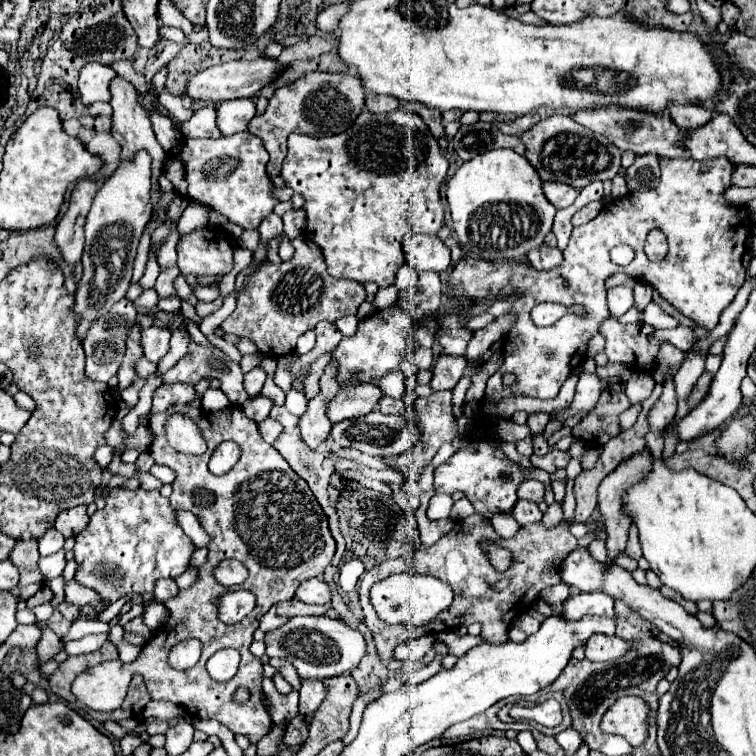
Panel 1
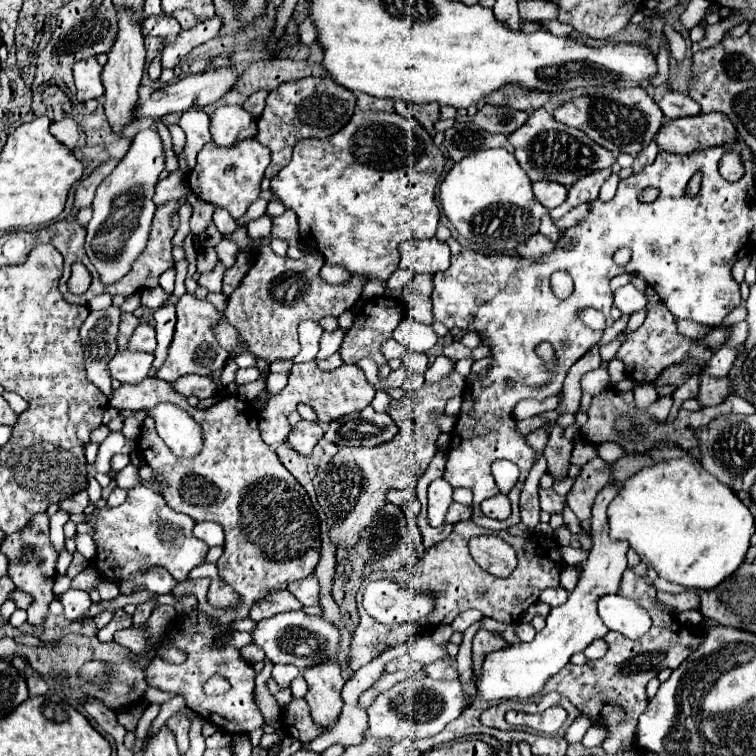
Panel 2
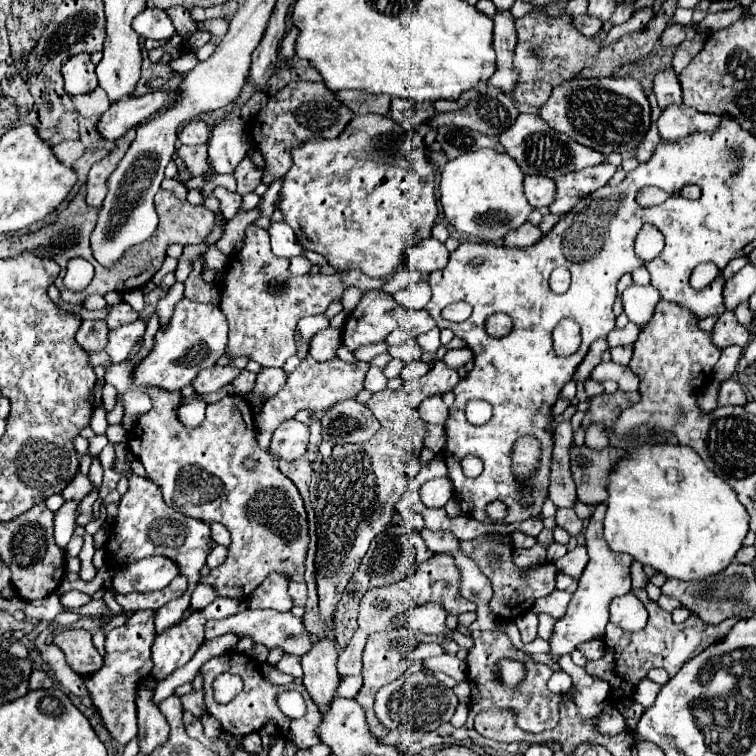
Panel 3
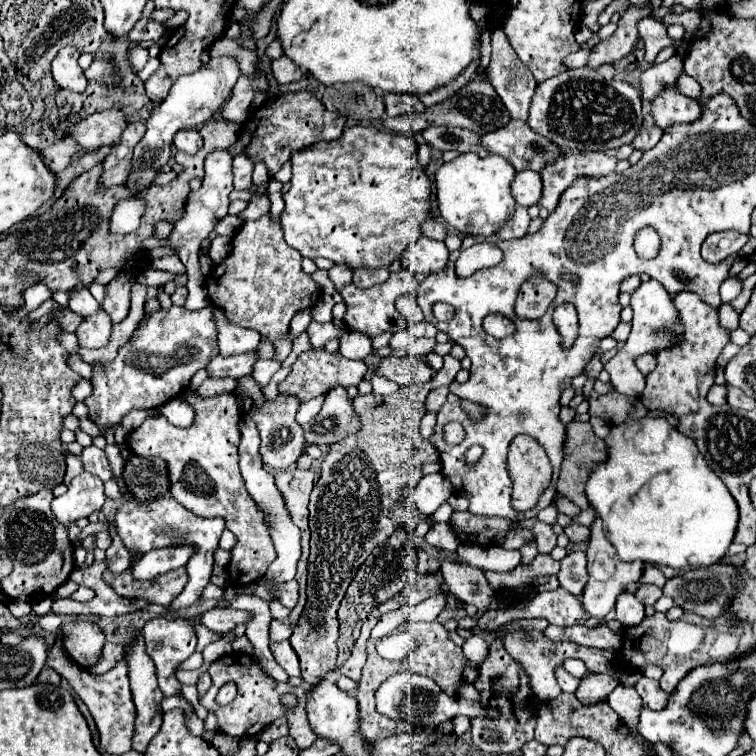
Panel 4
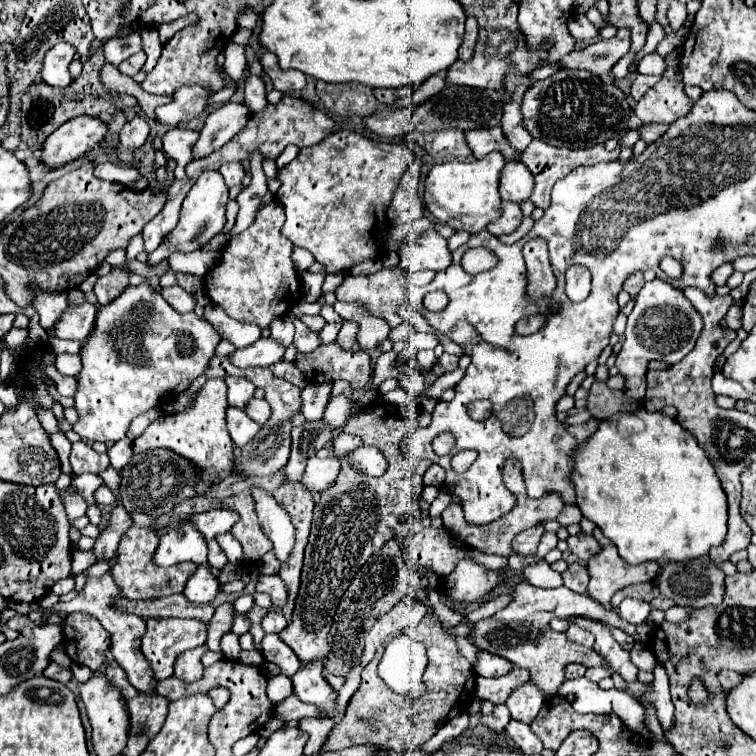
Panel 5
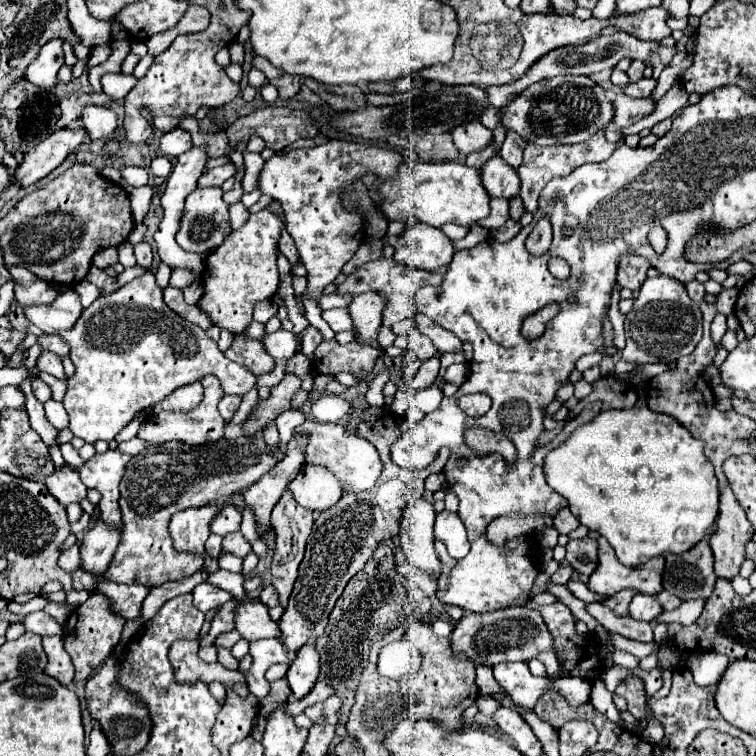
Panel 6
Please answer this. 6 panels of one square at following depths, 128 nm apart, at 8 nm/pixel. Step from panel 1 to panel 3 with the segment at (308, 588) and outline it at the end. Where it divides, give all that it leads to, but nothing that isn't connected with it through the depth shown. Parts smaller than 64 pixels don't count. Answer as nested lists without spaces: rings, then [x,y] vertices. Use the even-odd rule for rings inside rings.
[[[290,582],[288,594],[290,594],[294,606],[304,606],[306,604],[306,584],[304,582]]]

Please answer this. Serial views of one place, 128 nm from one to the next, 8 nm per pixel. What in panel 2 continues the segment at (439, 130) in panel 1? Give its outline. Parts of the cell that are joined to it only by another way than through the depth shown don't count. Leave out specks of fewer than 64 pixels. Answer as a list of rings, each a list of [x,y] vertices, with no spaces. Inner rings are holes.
[[[394,102],[394,110],[398,110],[400,114],[404,112],[406,116],[408,116],[408,108],[410,108],[410,114],[412,114],[412,118],[416,118],[422,126],[424,126],[424,130],[428,130],[430,132],[430,136],[434,136],[436,132],[434,132],[434,124],[436,124],[436,120],[440,118],[438,114],[440,114],[440,110],[438,110],[438,104],[426,104],[426,106],[416,106],[416,104],[406,104],[406,110],[404,110],[404,102],[398,106],[398,102]]]

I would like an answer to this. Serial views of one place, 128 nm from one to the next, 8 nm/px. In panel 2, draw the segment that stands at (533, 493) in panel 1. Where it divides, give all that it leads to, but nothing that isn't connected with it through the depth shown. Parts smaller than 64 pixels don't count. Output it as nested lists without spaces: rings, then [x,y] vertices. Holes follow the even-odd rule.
[[[540,488],[540,504],[542,504],[542,510],[544,510],[544,512],[562,514],[562,510],[564,510],[564,506],[566,506],[566,496],[556,494],[554,490],[542,490],[542,488]]]

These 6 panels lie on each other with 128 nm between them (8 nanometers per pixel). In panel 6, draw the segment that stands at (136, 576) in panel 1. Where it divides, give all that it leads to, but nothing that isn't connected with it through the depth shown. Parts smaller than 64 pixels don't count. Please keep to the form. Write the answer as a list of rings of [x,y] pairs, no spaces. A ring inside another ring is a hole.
[[[226,506],[226,508],[214,518],[210,530],[212,530],[214,534],[226,536],[226,534],[230,534],[230,532],[240,530],[240,522],[242,522],[240,512],[238,512],[236,508],[232,508],[232,506]],[[202,582],[194,588],[194,606],[198,610],[202,610],[204,614],[210,612],[210,610],[218,610],[224,602],[232,600],[232,594],[226,592],[226,590],[220,590],[208,582]]]

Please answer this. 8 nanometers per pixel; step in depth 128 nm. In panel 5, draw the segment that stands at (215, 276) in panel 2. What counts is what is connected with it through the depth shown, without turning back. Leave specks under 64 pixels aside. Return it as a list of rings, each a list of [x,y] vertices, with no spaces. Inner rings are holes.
[[[250,152],[248,162],[250,162],[250,172],[252,172],[252,182],[236,198],[238,204],[240,204],[240,210],[238,210],[236,226],[230,230],[230,238],[252,224],[252,220],[256,218],[256,212],[260,208],[260,202],[262,202],[264,194],[268,192],[266,176],[262,172],[262,156],[260,156],[260,152]]]

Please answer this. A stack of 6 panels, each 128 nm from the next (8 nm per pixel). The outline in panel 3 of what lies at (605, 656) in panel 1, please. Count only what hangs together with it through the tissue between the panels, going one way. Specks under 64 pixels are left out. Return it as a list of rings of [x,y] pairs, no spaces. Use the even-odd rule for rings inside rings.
[[[590,640],[590,642],[580,644],[578,650],[584,652],[586,660],[598,660],[604,654],[604,642],[602,640]]]

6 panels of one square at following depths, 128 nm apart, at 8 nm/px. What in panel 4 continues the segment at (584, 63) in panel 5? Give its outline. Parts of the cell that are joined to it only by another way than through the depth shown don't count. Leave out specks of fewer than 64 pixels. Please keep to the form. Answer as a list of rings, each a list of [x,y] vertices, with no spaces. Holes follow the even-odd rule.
[[[630,6],[620,22],[618,22],[618,30],[614,36],[610,36],[608,40],[602,40],[594,46],[592,54],[590,54],[590,60],[588,60],[588,66],[590,68],[598,68],[602,64],[610,64],[610,62],[616,62],[620,58],[624,58],[626,54],[630,54],[634,50],[634,42],[638,38],[638,20],[642,16],[648,16],[650,14],[650,6],[648,8],[638,8],[638,6]]]

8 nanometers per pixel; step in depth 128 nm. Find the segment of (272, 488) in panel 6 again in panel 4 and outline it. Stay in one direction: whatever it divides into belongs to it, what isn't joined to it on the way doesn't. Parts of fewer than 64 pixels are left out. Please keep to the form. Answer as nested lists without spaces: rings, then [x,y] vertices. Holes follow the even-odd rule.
[[[332,388],[332,392],[326,394],[324,406],[320,414],[310,422],[302,424],[304,428],[304,444],[336,444],[338,440],[358,432],[360,422],[354,414],[352,402],[344,388]]]

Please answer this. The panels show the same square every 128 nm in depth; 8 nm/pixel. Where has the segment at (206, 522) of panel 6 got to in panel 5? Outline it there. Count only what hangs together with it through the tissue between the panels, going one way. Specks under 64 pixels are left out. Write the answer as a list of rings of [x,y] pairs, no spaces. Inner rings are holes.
[[[178,524],[176,528],[168,528],[160,538],[160,546],[154,554],[154,562],[158,566],[172,566],[178,562],[206,562],[206,540],[192,528],[192,524]]]

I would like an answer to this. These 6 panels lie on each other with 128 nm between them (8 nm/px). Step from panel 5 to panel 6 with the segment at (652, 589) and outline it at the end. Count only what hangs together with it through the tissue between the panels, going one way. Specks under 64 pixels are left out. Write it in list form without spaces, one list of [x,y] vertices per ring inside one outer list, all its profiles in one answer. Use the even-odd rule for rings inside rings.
[[[634,590],[618,592],[618,594],[610,596],[610,598],[604,602],[604,606],[606,606],[606,608],[610,608],[614,614],[618,612],[620,616],[628,616],[628,604],[630,604],[630,600],[632,600],[632,596],[634,596],[634,594],[636,594]]]

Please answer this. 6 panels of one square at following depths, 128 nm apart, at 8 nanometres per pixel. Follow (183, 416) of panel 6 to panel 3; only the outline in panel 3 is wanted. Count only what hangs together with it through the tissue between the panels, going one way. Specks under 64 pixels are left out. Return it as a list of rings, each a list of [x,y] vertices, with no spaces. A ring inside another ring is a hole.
[[[152,388],[150,396],[154,408],[144,414],[128,434],[130,452],[142,460],[148,478],[162,488],[168,506],[182,512],[184,516],[192,516],[204,522],[220,522],[232,534],[228,558],[224,560],[224,564],[214,568],[208,578],[202,578],[202,582],[214,586],[218,596],[246,600],[262,584],[268,572],[278,570],[290,580],[304,574],[304,558],[308,552],[304,502],[294,484],[274,466],[274,456],[258,446],[254,432],[254,414],[248,400],[242,396],[226,396],[214,404],[208,404],[204,422],[198,428],[186,428],[176,418],[180,392],[164,392],[160,388]],[[248,456],[258,460],[258,468],[252,472],[242,466],[244,458]]]

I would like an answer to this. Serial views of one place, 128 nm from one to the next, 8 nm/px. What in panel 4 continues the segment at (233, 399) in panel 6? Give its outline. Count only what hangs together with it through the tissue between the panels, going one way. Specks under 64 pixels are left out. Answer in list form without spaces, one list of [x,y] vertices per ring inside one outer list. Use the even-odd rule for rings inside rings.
[[[244,414],[240,418],[240,470],[242,470],[242,478],[246,480],[246,488],[250,492],[250,496],[254,498],[254,502],[258,504],[258,508],[264,512],[264,520],[270,528],[270,536],[272,536],[272,542],[274,542],[274,548],[276,548],[276,554],[278,558],[268,566],[268,572],[266,572],[266,580],[268,582],[274,582],[274,584],[282,584],[286,580],[292,580],[294,574],[296,574],[296,564],[298,564],[298,558],[300,558],[300,530],[298,526],[294,526],[286,506],[284,506],[284,498],[280,496],[276,484],[274,484],[274,478],[272,474],[260,464],[260,454],[258,454],[258,448],[260,448],[260,434],[258,434],[258,428],[254,424],[254,420]]]

